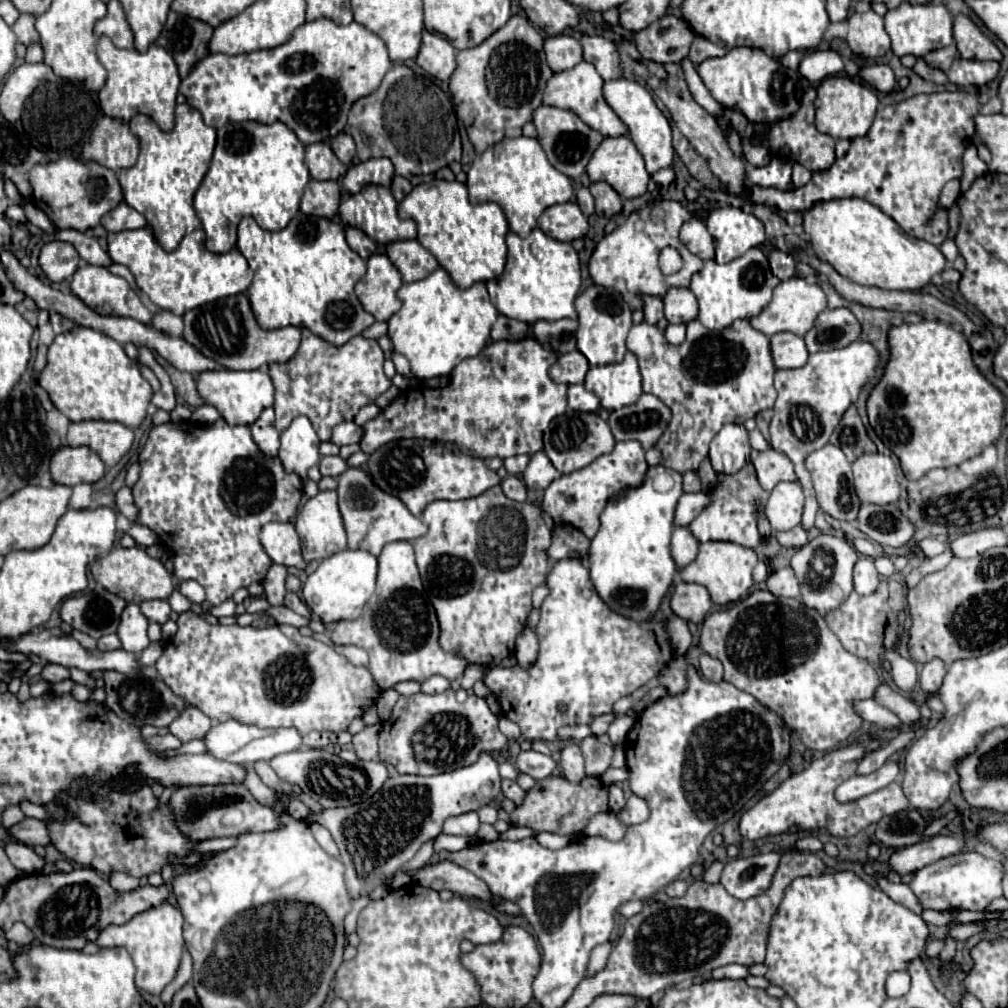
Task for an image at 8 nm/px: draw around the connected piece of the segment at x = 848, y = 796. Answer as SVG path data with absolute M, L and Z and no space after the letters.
M887 761L881 769L877 769L875 773L871 775L865 775L865 777L859 777L859 775L853 775L851 779L843 781L837 789L835 789L835 799L839 803L849 803L849 801L855 801L855 799L861 799L869 793L875 793L883 787L887 787L889 783L893 783L895 779L899 777L899 767L895 761Z

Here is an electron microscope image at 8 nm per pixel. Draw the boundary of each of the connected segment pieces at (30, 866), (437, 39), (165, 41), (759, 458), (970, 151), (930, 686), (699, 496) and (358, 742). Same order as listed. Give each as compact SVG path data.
M17 841L7 843L5 853L11 859L11 863L15 865L15 869L19 869L19 871L23 871L27 875L41 873L43 867L45 867L45 861L31 847L27 847L23 843L17 843Z
M423 31L423 39L421 39L421 49L417 55L417 65L421 69L425 69L429 75L447 81L453 71L455 71L455 47L437 33L429 33Z
M171 11L167 17L167 23L155 43L173 55L173 59L179 67L179 75L187 77L191 67L199 59L209 55L207 45L209 45L211 33L213 33L211 25Z
M775 449L761 451L761 453L753 455L751 461L755 465L757 479L765 491L773 491L773 487L781 481L795 481L797 479L791 459L787 459L787 455L775 451Z
M973 145L967 147L963 155L963 177L961 177L961 191L967 191L971 183L987 173L987 165L977 157L977 149Z
M939 659L925 663L923 671L919 673L919 687L923 689L923 693L937 691L943 683L943 675L945 675L945 665Z
M685 493L675 511L675 525L689 525L709 503L711 497L707 493Z
M371 725L353 737L353 747L363 761L377 759L377 735L379 735L379 725Z

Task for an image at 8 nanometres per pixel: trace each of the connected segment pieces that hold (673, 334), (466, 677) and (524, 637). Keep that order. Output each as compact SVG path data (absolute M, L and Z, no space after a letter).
M677 323L677 325L667 325L665 329L665 339L673 345L679 345L685 339L685 323Z
M469 665L469 667L465 669L465 673L463 673L461 687L463 687L463 689L471 689L471 687L473 687L473 683L475 683L477 679L483 679L485 675L487 675L487 669L485 669L485 667L479 667L479 665Z
M525 627L523 633L519 635L517 647L515 647L517 663L521 667L531 667L531 663L535 663L537 655L539 655L539 637L533 627Z

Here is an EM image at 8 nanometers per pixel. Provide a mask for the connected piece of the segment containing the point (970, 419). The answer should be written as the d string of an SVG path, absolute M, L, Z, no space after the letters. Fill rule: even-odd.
M923 319L919 323L891 327L887 343L891 357L883 369L881 381L873 387L867 399L867 415L877 437L899 457L907 479L921 479L935 467L959 465L997 441L1003 429L1005 401L1003 395L973 365L969 343L961 331L941 321Z

